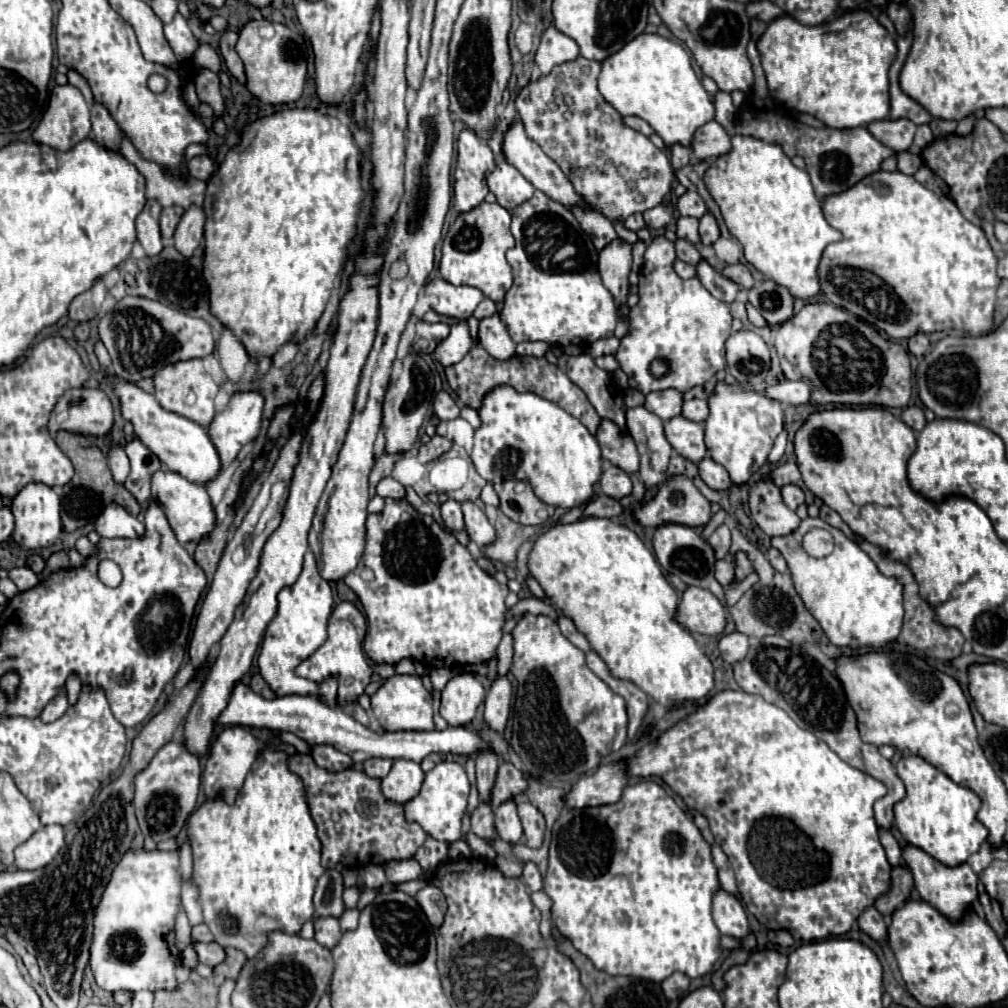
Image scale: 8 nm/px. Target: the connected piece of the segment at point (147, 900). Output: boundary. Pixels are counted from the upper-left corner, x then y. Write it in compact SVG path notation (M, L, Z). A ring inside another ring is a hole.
M127 850L115 866L99 906L93 914L93 938L89 966L95 982L107 992L139 992L139 990L177 990L175 970L181 962L181 952L175 944L175 918L183 910L179 902L181 872L179 854L165 850ZM127 932L129 938L141 940L141 950L133 960L113 956L113 936ZM173 950L177 952L173 956Z

